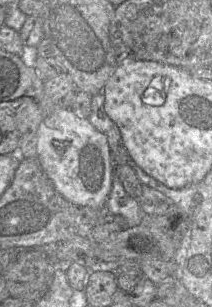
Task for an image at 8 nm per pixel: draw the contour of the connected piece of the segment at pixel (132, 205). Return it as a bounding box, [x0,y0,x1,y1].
[105,169,146,227]

